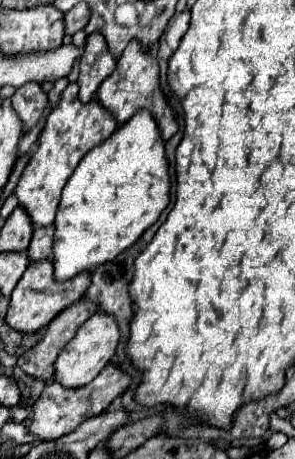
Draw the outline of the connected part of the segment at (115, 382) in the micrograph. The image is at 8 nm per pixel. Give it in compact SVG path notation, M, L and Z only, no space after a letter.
M107 365L87 387L67 389L61 383L47 385L43 389L41 397L33 405L33 415L31 415L33 421L29 425L29 431L35 433L37 437L41 437L43 441L59 439L59 437L75 431L75 427L79 427L89 417L95 417L95 415L103 413L113 403L113 399L123 395L123 391L129 387L129 383L131 383L129 373L125 373L117 365Z

